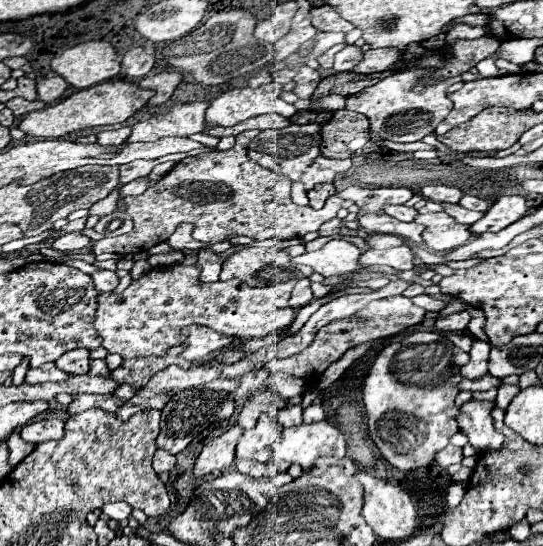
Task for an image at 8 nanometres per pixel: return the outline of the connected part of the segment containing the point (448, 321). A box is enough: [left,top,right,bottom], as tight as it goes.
[436,312,470,332]

